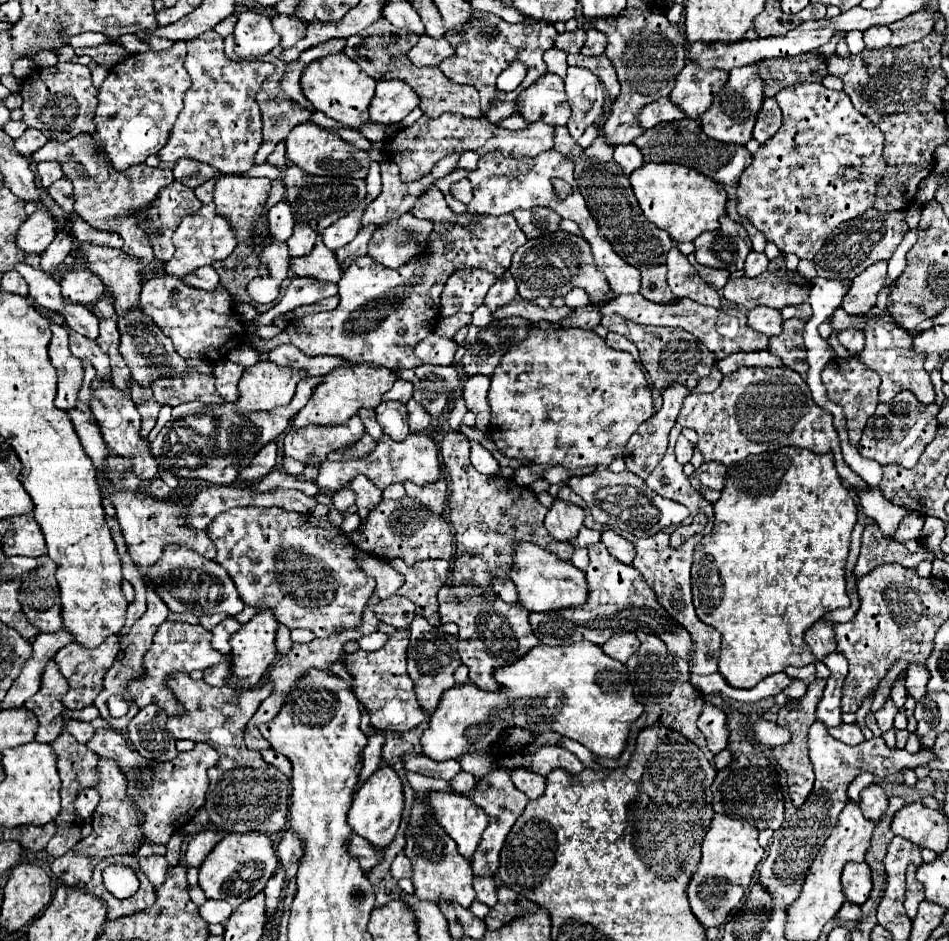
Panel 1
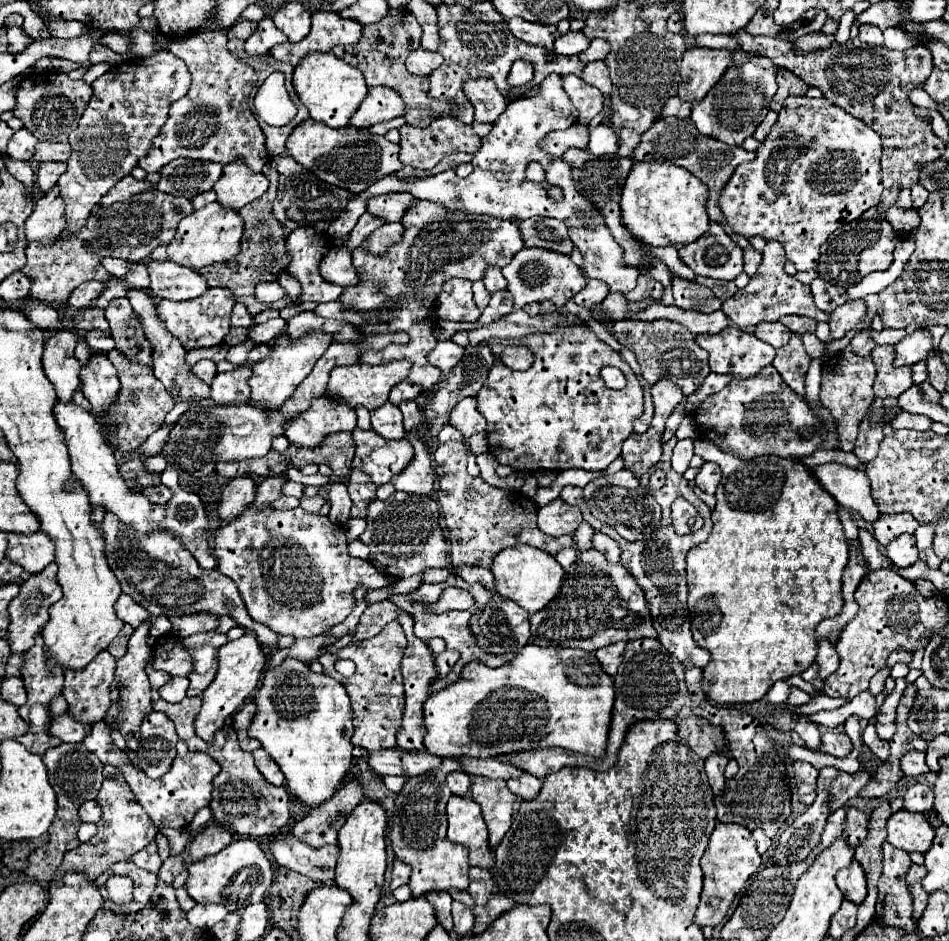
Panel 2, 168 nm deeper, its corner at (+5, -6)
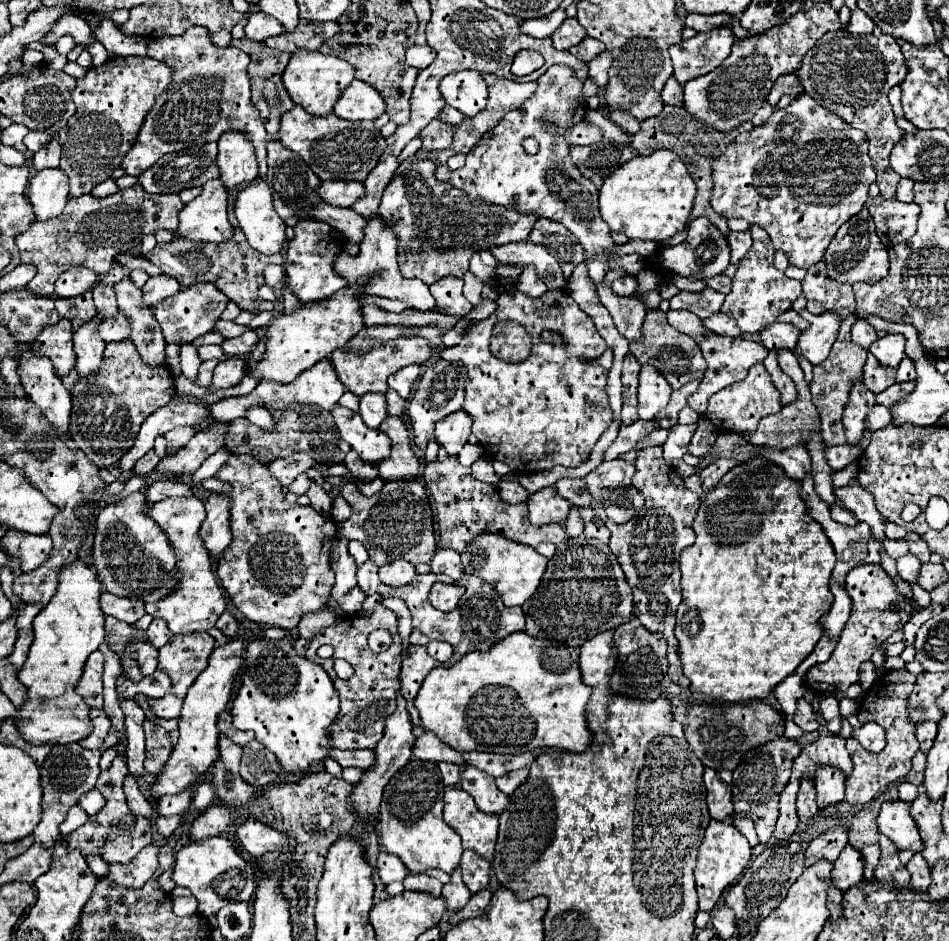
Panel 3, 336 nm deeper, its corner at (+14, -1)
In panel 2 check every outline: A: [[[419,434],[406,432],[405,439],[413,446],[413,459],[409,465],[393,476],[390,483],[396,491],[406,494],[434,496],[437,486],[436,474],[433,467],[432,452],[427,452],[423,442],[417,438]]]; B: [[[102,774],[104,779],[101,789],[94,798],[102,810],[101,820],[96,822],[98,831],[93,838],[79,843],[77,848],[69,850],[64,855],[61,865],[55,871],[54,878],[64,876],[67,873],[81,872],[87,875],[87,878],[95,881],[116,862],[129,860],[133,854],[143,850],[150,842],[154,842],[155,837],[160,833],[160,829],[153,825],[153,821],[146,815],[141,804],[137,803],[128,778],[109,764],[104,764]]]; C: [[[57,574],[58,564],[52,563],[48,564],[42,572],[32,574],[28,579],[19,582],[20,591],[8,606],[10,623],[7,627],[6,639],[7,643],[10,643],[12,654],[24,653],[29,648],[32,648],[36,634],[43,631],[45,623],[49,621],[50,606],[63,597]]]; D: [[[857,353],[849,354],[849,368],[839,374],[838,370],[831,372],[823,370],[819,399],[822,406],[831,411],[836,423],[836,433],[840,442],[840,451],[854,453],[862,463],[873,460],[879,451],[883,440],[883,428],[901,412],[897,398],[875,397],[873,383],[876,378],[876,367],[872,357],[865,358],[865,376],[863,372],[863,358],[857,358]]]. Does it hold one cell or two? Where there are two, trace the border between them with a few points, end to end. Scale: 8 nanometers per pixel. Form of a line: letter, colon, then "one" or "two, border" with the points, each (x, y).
A: one
B: one
C: one
D: two, border (876, 397), (870, 402), (860, 419), (853, 452)

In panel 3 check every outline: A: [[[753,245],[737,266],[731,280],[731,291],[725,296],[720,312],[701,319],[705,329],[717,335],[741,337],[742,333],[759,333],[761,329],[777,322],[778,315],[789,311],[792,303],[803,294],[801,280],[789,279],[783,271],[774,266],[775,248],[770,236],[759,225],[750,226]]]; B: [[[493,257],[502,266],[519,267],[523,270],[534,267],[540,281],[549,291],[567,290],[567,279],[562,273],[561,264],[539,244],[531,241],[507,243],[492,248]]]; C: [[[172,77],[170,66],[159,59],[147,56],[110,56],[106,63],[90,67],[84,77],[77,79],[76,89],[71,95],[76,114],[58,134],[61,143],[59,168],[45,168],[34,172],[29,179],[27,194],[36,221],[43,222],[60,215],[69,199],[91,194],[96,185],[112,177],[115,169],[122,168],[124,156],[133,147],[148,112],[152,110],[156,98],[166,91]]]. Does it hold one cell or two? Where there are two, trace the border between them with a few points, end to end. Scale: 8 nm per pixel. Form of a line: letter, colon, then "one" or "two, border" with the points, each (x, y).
A: two, border (720, 312), (729, 314), (743, 331)
B: one
C: two, border (59, 167), (68, 180), (69, 198)

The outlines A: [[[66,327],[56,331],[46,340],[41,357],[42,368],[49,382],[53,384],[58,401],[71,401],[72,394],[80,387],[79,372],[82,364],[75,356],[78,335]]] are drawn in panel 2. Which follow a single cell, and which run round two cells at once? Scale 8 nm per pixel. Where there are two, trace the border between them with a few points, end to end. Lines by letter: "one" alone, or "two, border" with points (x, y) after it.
A: one

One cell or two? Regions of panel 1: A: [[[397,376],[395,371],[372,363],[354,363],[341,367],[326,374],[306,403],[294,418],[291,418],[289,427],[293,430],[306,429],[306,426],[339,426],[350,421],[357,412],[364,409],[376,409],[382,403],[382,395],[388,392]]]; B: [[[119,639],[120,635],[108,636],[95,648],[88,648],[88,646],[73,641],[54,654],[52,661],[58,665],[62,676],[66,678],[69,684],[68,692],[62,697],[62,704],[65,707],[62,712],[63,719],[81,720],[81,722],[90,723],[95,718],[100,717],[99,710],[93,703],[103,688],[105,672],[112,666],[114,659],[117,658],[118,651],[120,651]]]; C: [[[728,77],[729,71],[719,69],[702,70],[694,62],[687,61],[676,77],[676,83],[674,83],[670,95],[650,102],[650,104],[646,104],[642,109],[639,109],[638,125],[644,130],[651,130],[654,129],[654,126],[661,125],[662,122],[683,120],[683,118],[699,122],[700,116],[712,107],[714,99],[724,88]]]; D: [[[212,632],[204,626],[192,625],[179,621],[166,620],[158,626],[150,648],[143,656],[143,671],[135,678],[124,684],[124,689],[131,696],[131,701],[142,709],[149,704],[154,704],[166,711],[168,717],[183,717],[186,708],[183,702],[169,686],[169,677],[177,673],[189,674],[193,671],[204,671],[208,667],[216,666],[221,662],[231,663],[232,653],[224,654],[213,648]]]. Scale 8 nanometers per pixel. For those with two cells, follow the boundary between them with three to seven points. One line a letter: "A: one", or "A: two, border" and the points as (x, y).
A: one
B: two, border (92, 704), (80, 709), (65, 708)
C: two, border (667, 96), (676, 106), (685, 117)
D: one

